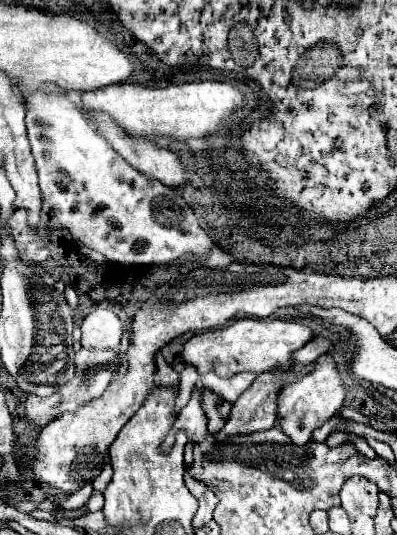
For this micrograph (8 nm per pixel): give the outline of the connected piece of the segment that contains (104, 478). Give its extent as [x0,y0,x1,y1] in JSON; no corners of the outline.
[93,451,113,493]

